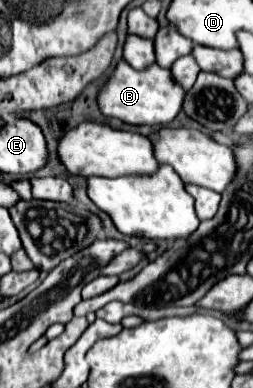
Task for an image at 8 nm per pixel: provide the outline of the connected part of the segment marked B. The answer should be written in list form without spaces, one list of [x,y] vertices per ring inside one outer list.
[[[119,59],[109,79],[101,85],[97,103],[105,117],[117,117],[131,125],[165,125],[171,123],[181,111],[183,97],[185,91],[181,85],[175,83],[169,69],[153,63],[141,71],[135,71],[133,67],[129,67],[129,63]]]

